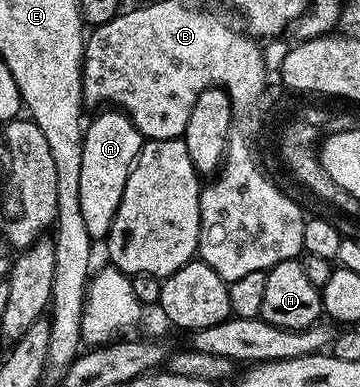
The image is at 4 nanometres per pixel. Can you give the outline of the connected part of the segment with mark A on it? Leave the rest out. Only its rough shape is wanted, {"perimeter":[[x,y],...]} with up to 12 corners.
{"perimeter":[[103,109],[83,133],[81,214],[111,232],[145,138]]}

